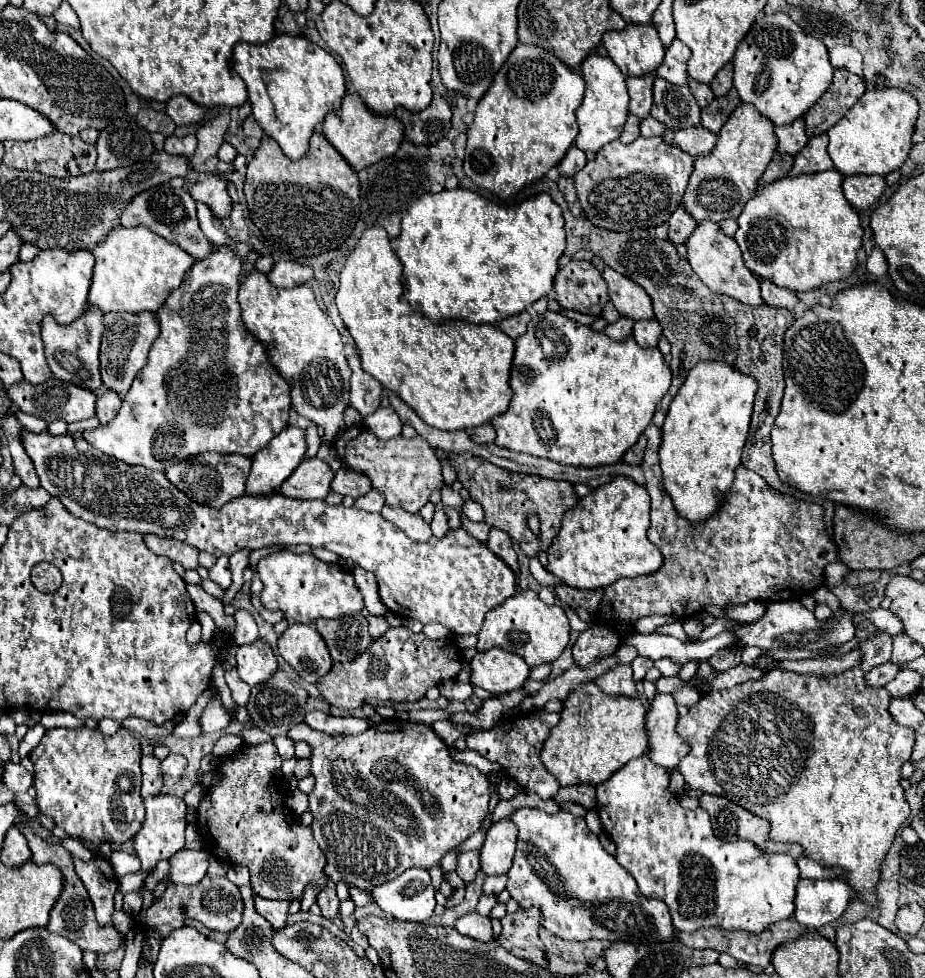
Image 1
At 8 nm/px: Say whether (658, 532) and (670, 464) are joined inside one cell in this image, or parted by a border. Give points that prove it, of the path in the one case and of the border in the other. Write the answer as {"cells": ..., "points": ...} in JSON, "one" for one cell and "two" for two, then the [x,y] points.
{"cells":"two","points":[[662,427],[662,442],[658,451],[662,470],[662,483],[663,488],[671,496],[677,514],[683,520],[701,523],[712,518],[718,509]]}

